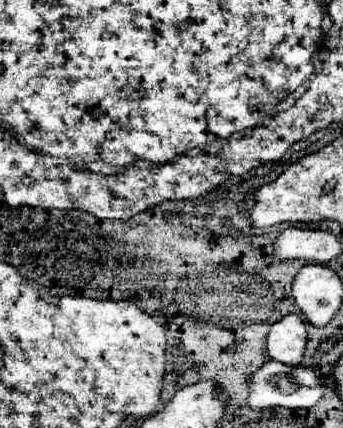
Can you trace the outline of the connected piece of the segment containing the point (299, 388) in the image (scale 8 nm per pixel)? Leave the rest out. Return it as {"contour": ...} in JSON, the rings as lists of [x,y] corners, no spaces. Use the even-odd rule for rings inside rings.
{"contour":[[[268,361],[248,377],[250,385],[250,407],[252,409],[266,409],[266,407],[290,407],[290,409],[308,409],[314,407],[324,397],[324,383],[322,377],[314,373],[310,367],[292,367],[276,361]]]}

